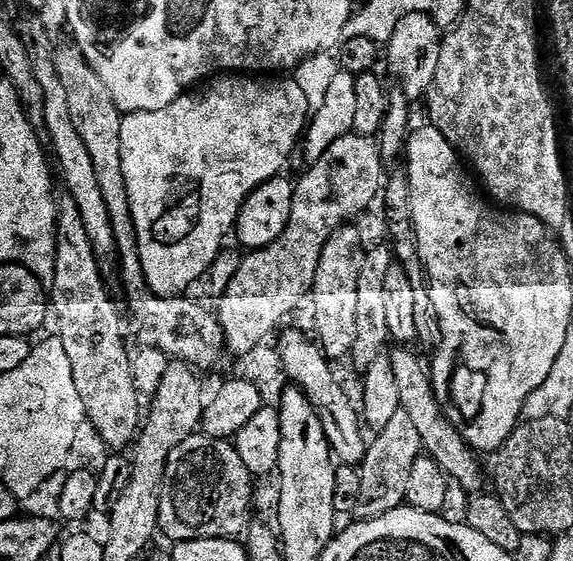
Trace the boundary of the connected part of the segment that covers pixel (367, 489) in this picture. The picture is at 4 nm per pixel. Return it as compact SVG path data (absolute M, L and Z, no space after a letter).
M400 414L392 418L392 422L377 433L378 441L373 441L372 447L367 449L365 463L360 466L362 486L360 488L360 508L367 517L382 516L394 508L406 504L408 480L412 475L412 468L416 466L418 457L423 455L424 449L419 431L416 430L412 418Z

